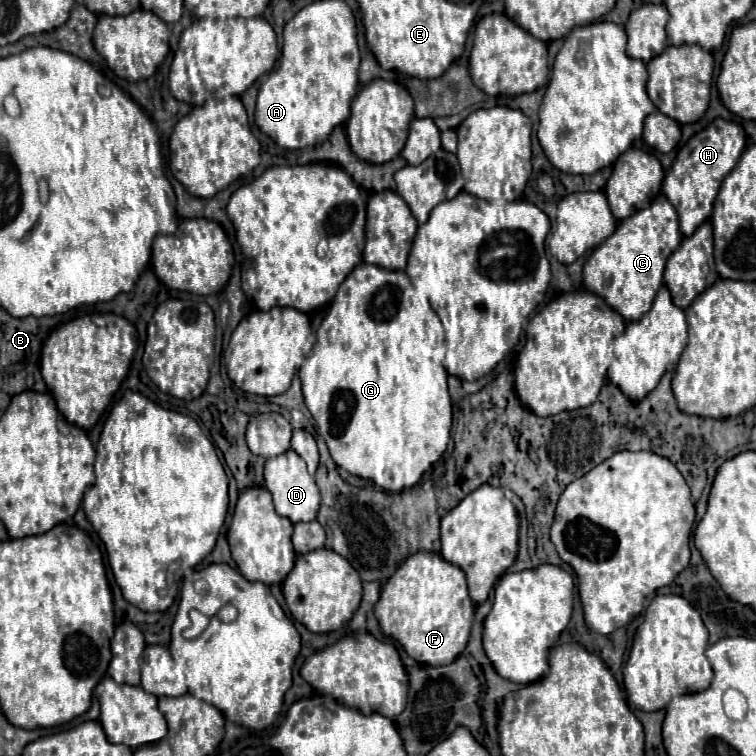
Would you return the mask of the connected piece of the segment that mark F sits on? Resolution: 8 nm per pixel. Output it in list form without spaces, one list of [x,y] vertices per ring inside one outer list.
[[[431,552],[409,556],[389,578],[375,604],[375,616],[383,634],[395,638],[413,660],[425,666],[451,664],[465,650],[473,612],[475,604],[469,598],[463,570]]]

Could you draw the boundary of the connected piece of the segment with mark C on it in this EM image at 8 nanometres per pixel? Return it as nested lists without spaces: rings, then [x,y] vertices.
[[[657,196],[649,208],[621,220],[617,230],[595,248],[583,266],[583,286],[601,296],[627,322],[635,322],[647,312],[647,308],[651,308],[651,300],[663,286],[665,262],[671,252],[679,248],[681,238],[675,208],[665,196]]]

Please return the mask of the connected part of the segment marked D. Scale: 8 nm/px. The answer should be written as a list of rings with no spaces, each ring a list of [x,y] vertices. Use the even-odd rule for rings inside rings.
[[[287,450],[283,456],[269,458],[265,462],[265,488],[273,496],[275,510],[279,516],[289,518],[293,524],[297,522],[311,522],[317,518],[319,506],[321,506],[321,494],[315,484],[315,478],[307,472],[301,456],[293,450]]]

